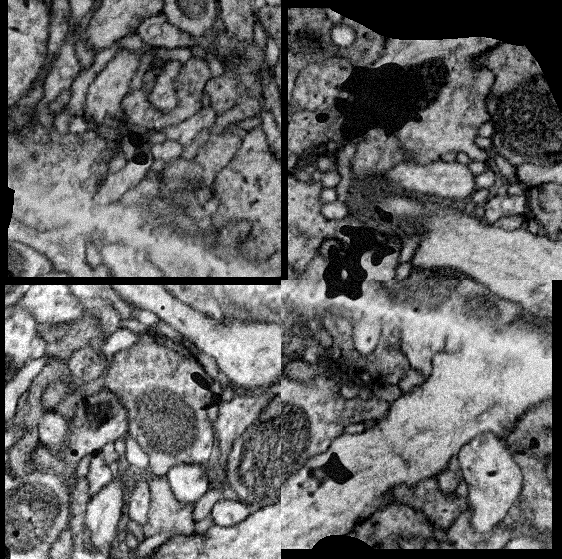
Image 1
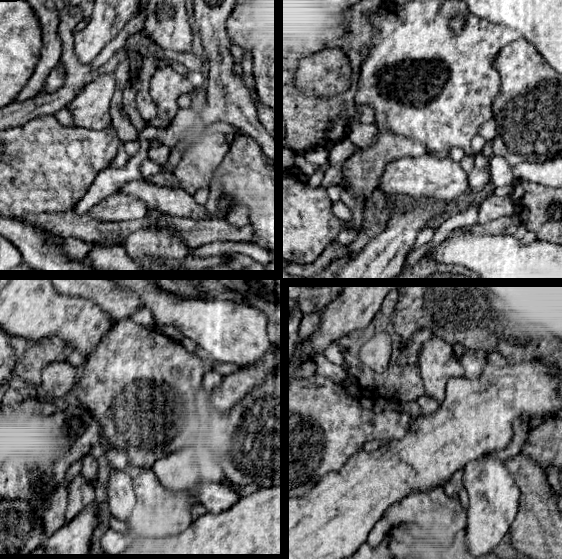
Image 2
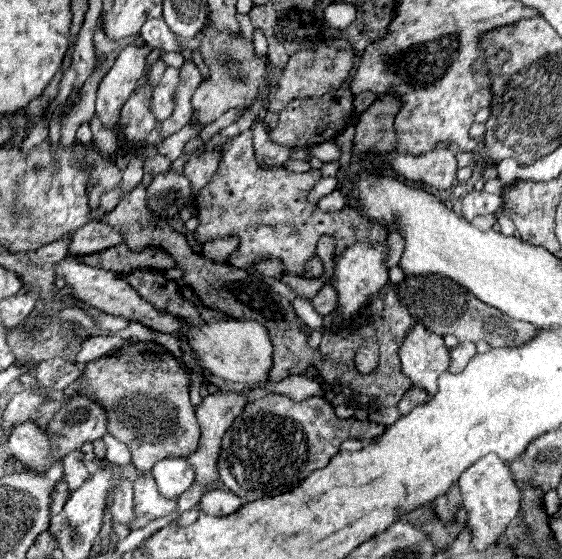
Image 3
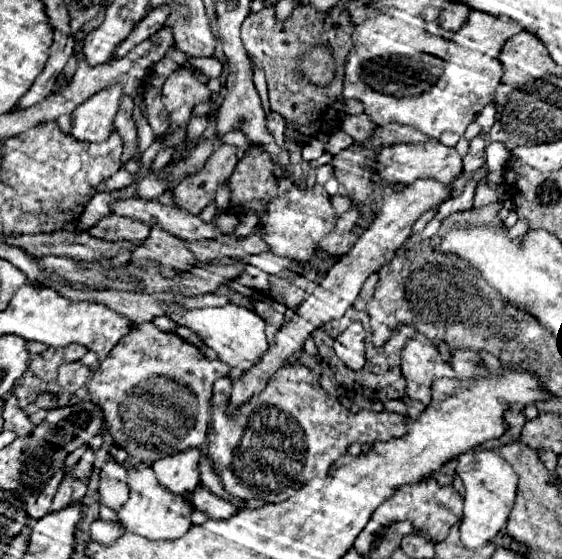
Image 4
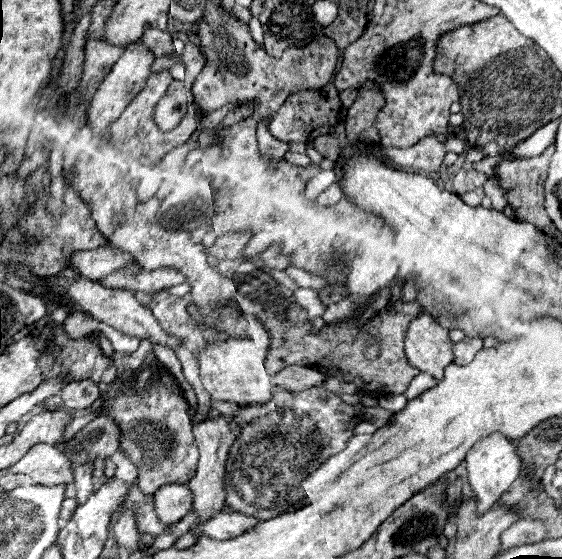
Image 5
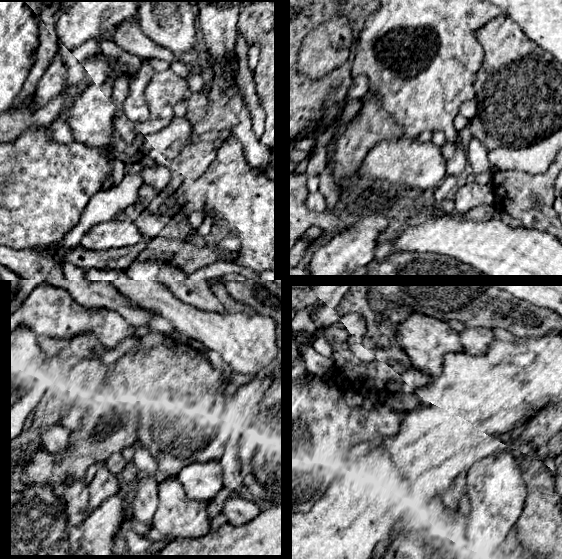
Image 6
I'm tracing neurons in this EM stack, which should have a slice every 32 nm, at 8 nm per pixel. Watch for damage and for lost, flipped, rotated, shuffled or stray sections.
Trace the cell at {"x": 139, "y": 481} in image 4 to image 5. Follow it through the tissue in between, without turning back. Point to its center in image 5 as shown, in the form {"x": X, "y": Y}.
{"x": 147, "y": 520}

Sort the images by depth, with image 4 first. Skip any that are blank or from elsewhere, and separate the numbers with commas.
4, 2, 6, 1, 3, 5

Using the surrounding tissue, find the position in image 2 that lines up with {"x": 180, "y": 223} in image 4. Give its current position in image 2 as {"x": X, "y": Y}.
{"x": 177, "y": 204}

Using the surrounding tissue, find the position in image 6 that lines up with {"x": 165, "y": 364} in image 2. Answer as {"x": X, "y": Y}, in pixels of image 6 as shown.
{"x": 191, "y": 374}

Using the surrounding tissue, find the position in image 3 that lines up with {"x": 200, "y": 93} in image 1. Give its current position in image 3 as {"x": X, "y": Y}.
{"x": 190, "y": 102}

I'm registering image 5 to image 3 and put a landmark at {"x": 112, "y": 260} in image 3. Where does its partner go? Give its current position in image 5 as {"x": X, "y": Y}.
{"x": 126, "y": 279}

